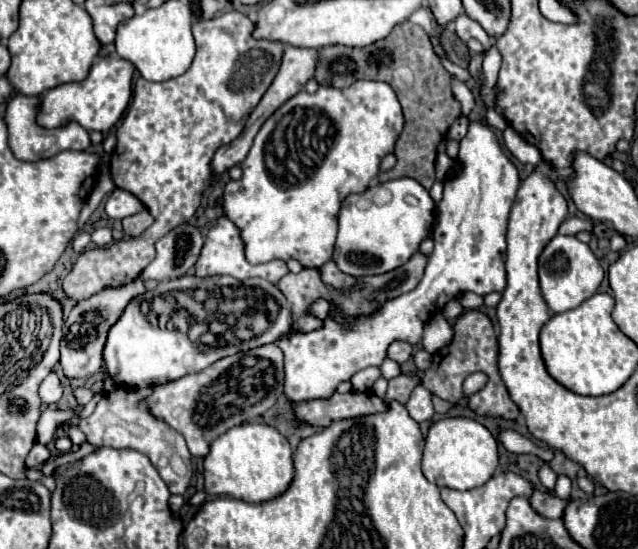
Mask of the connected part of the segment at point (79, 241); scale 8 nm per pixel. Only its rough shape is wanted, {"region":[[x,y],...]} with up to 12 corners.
{"region":[[79,232],[73,239],[72,249],[83,252],[91,242],[91,235]]}

